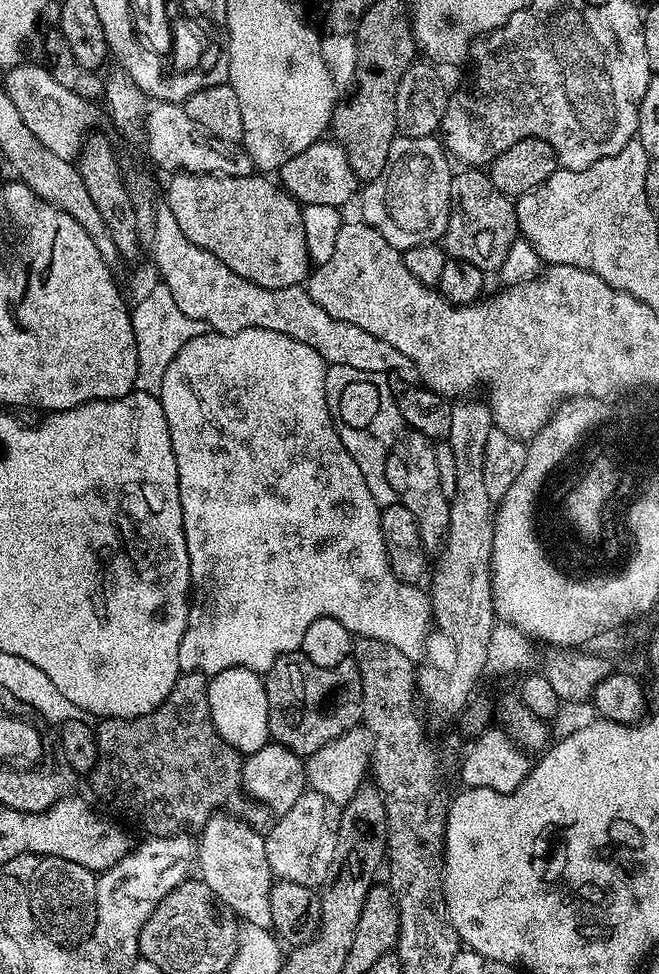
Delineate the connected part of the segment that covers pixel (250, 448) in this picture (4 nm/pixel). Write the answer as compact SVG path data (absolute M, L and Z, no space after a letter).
M247 328L229 336L223 336L220 332L209 330L204 336L194 337L178 350L178 354L175 354L174 360L167 367L166 374L162 376L162 388L158 399L162 410L166 414L166 422L170 430L170 442L174 446L174 458L178 466L178 490L180 491L180 501L182 502L182 522L184 523L186 550L190 558L190 578L192 579L188 606L188 629L182 634L182 642L178 646L178 666L181 672L202 672L205 676L211 678L222 670L249 668L255 672L267 674L270 666L274 666L274 662L278 657L284 656L288 652L300 652L300 643L302 642L302 637L306 634L306 629L309 628L310 622L318 622L318 618L334 618L338 622L342 622L342 626L346 626L346 630L350 630L353 637L365 636L366 638L374 638L378 642L386 642L386 646L394 646L394 650L402 650L402 654L406 654L406 658L410 658L413 662L419 661L423 657L424 648L428 644L428 634L434 628L430 596L425 589L423 592L423 587L402 582L396 577L394 570L390 570L390 562L386 554L386 542L382 538L382 526L380 525L382 509L379 504L374 502L370 489L366 486L366 478L362 478L362 470L358 470L358 462L354 462L354 458L350 458L346 446L342 446L342 438L338 434L336 424L332 421L332 415L328 409L328 403L326 402L327 369L328 364L322 358L322 354L318 354L318 350L306 346L306 342L298 342L298 338L290 338L286 334L278 334L274 330Z

